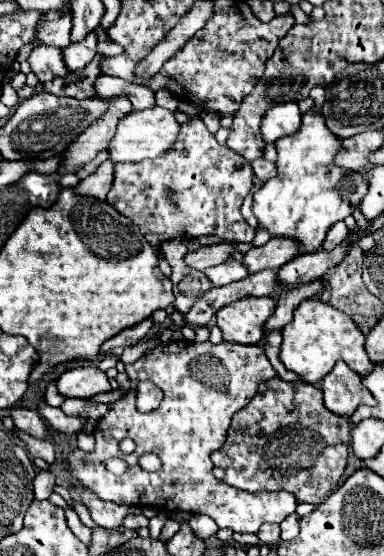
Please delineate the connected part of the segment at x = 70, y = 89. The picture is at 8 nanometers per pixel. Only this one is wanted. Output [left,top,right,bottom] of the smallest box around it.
[43,53,105,99]

